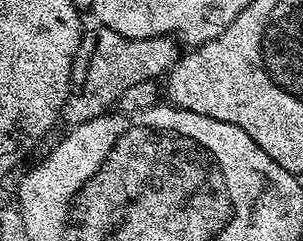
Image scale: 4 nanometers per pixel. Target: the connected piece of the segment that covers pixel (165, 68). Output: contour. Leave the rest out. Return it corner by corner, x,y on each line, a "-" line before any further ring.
93,26
90,32
88,29
81,37
77,57
73,59
69,99
63,113
64,123
76,126
108,113
109,104
116,105
120,95
135,83
157,80
172,72
179,59
176,47
178,45
172,36
132,40
115,34
115,30
110,28

